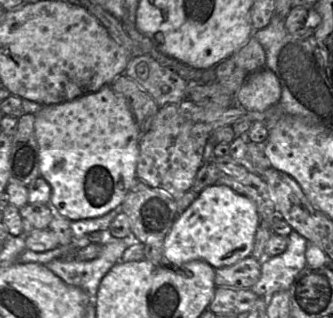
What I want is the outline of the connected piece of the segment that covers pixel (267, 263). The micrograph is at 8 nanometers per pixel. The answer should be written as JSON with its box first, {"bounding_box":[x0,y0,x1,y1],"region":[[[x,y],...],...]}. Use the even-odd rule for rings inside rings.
{"bounding_box":[249,230,307,301],"region":[[[292,230],[288,237],[288,246],[282,254],[261,260],[261,276],[258,282],[249,288],[259,298],[269,301],[274,293],[288,291],[296,276],[307,265],[307,239],[295,230]]]}

